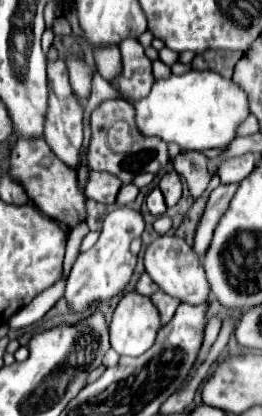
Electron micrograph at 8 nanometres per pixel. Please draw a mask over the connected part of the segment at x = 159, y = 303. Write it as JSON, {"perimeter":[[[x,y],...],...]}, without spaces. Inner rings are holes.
{"perimeter":[[[155,292],[153,296],[153,302],[155,302],[155,306],[159,308],[159,314],[161,314],[161,324],[167,324],[171,318],[173,318],[173,314],[175,314],[175,308],[179,306],[179,300],[175,300],[175,298],[171,298],[171,296],[167,296],[165,292]]]}

